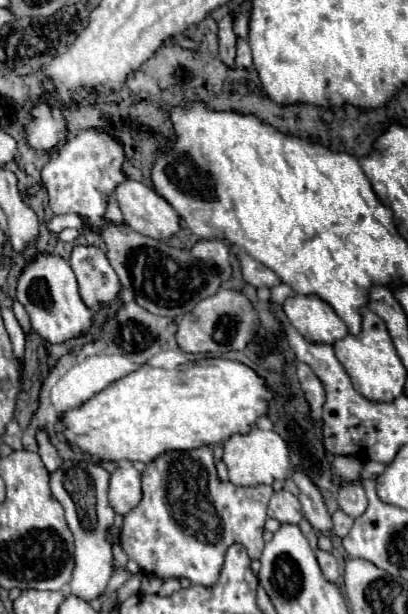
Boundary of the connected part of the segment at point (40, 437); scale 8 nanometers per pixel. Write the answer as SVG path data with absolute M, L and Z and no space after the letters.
M45 432L37 434L37 442L39 442L39 456L41 456L47 472L55 472L61 466L61 458L59 458L57 450L53 448L53 444L49 442Z

